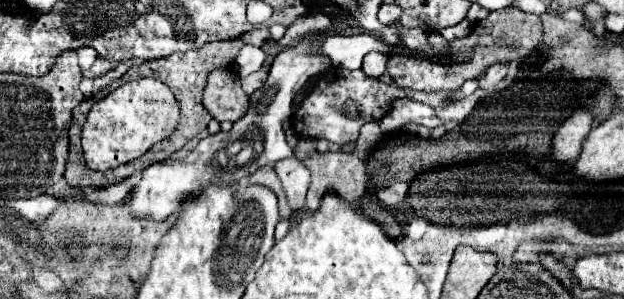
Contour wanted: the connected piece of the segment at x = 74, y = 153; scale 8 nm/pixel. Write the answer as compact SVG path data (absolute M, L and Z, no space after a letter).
M93 97L85 99L73 113L73 125L69 129L69 161L67 161L67 169L65 169L65 179L69 185L107 185L101 183L101 173L99 171L91 171L85 167L83 161L83 149L81 149L81 131L83 131L83 123L87 117L87 111L93 105Z

